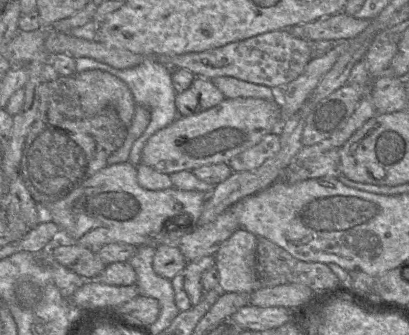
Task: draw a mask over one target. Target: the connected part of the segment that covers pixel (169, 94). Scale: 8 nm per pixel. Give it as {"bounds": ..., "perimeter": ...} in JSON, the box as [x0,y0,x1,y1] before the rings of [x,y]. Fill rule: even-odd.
{"bounds":[75,57,178,166],"perimeter":[[[87,57],[75,58],[75,61],[77,73],[90,69],[98,69],[121,79],[130,88],[136,104],[145,107],[150,112],[149,125],[144,133],[134,142],[128,161],[134,166],[142,164],[141,154],[148,139],[157,131],[170,125],[178,117],[178,110],[175,106],[177,93],[172,84],[172,69],[154,58],[146,59],[135,67],[122,70]]]}

